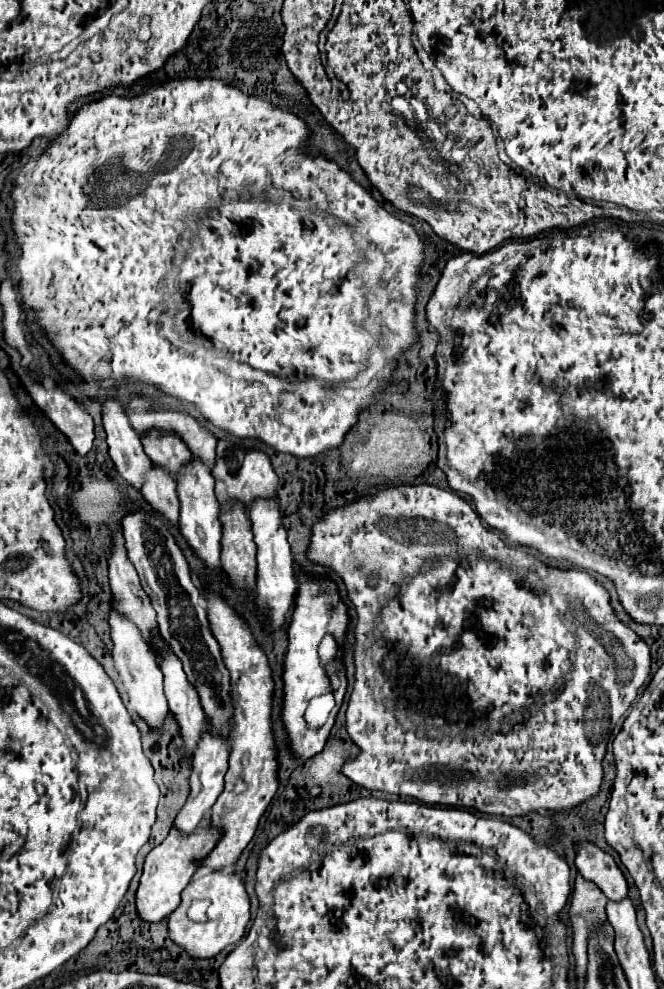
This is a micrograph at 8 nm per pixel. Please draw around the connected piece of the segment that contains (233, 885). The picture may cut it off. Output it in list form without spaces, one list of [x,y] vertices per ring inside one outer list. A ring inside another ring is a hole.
[[[212,870],[198,874],[182,892],[182,904],[168,916],[168,933],[170,938],[186,948],[194,958],[208,958],[210,956],[210,942],[212,942],[212,956],[224,950],[230,944],[236,944],[250,922],[250,896],[244,886],[244,878],[236,872],[222,872]],[[195,900],[210,900],[212,906],[208,908],[208,920],[194,921],[186,916],[186,912]]]

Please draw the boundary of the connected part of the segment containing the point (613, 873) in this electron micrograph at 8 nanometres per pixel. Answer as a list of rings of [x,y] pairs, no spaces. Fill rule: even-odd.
[[[584,840],[580,846],[576,846],[574,864],[586,880],[594,882],[604,892],[606,898],[610,900],[626,898],[626,892],[628,892],[626,878],[618,868],[618,864],[614,862],[614,858],[602,848]]]

